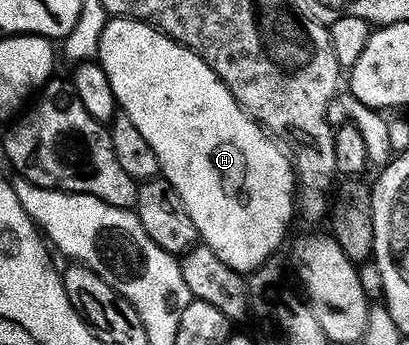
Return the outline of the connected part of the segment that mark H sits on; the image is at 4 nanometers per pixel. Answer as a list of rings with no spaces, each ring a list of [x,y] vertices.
[[[124,16],[109,18],[102,30],[102,38],[98,42],[98,63],[106,78],[110,78],[110,90],[114,90],[119,111],[125,112],[130,122],[134,122],[134,126],[138,126],[139,132],[145,136],[146,142],[150,142],[150,150],[154,150],[154,154],[158,157],[160,175],[170,182],[170,186],[174,186],[174,190],[178,190],[178,194],[182,194],[186,214],[194,218],[197,237],[206,246],[210,246],[210,250],[214,250],[214,254],[218,254],[218,258],[222,258],[222,262],[226,262],[226,266],[233,268],[235,272],[241,274],[255,272],[271,257],[268,255],[283,242],[284,231],[292,220],[292,212],[294,216],[294,197],[298,192],[298,181],[295,172],[292,171],[292,161],[286,155],[285,149],[240,107],[240,103],[233,98],[230,90],[226,90],[223,82],[214,74],[214,70],[210,70],[210,66],[206,66],[206,62],[202,62],[198,54],[194,54],[186,46],[170,39],[164,32],[150,27],[149,24],[144,24],[140,20],[128,20]]]

